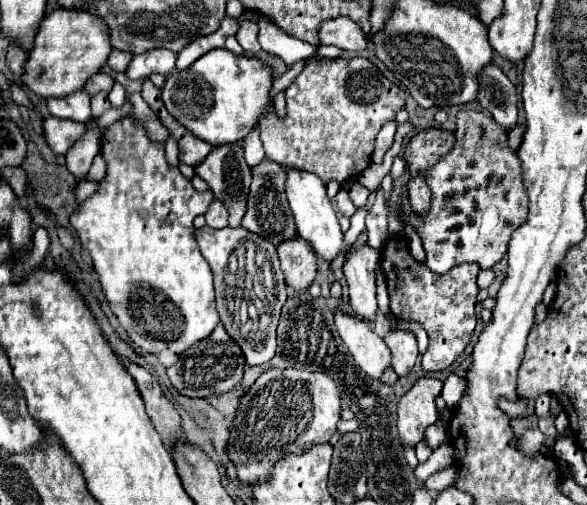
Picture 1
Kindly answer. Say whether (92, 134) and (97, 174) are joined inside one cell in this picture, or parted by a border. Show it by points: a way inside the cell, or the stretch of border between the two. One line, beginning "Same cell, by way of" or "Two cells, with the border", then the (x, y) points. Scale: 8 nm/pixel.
Two cells, with the border (86, 181), (85, 179), (89, 173), (93, 159), (95, 158), (95, 155), (101, 150)

